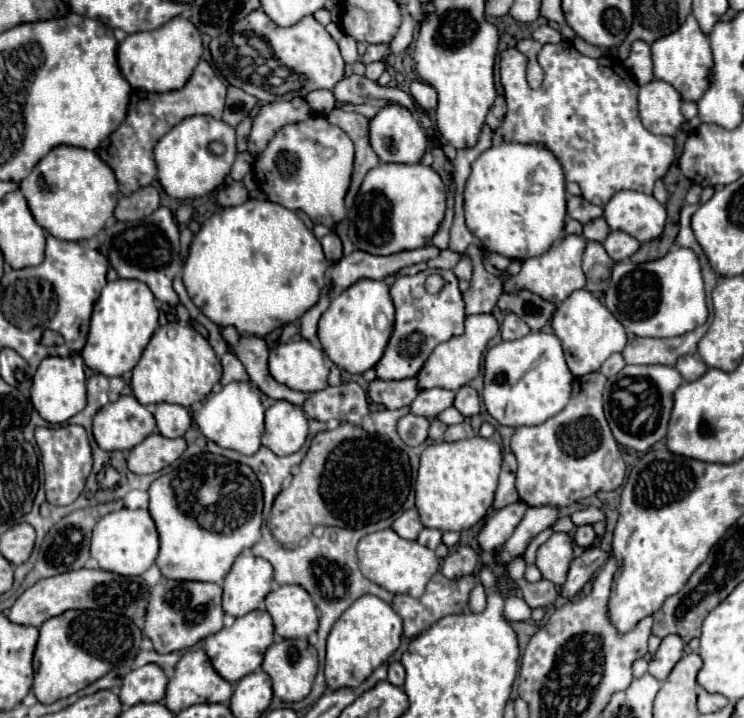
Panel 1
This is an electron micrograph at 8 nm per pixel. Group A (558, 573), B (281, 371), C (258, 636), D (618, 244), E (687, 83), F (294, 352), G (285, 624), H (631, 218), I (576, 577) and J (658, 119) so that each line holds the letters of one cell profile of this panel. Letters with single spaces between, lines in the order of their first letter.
A
B F
C
D
E
G
H
I
J

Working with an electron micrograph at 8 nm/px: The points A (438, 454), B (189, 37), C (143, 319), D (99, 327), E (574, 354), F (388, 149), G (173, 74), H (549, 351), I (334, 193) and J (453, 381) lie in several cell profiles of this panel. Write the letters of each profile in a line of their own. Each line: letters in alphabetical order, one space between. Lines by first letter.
A
B G
C D
E
F
H
I
J

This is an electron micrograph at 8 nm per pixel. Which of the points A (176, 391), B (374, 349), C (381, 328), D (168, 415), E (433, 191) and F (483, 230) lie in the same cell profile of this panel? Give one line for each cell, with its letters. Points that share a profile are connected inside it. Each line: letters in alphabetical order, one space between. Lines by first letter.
A
B C
D
E
F

